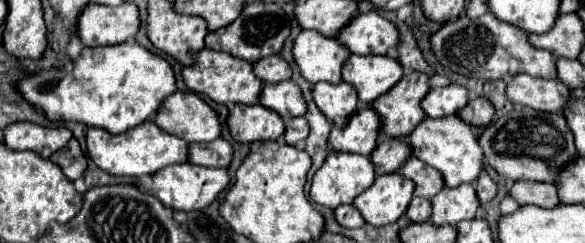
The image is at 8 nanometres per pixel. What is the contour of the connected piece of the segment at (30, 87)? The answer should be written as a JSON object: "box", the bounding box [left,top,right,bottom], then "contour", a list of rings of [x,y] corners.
{"box":[19,41,177,133],"contour":[[[127,41],[113,47],[85,47],[81,55],[75,59],[71,71],[65,69],[41,71],[35,77],[23,79],[19,83],[19,89],[27,97],[27,101],[35,103],[35,107],[41,107],[47,113],[47,117],[51,117],[53,121],[69,119],[69,121],[85,123],[89,127],[107,129],[109,133],[123,133],[127,129],[141,125],[149,117],[155,117],[161,103],[177,91],[177,81],[175,81],[173,67],[165,57],[147,51],[137,41]]]}

